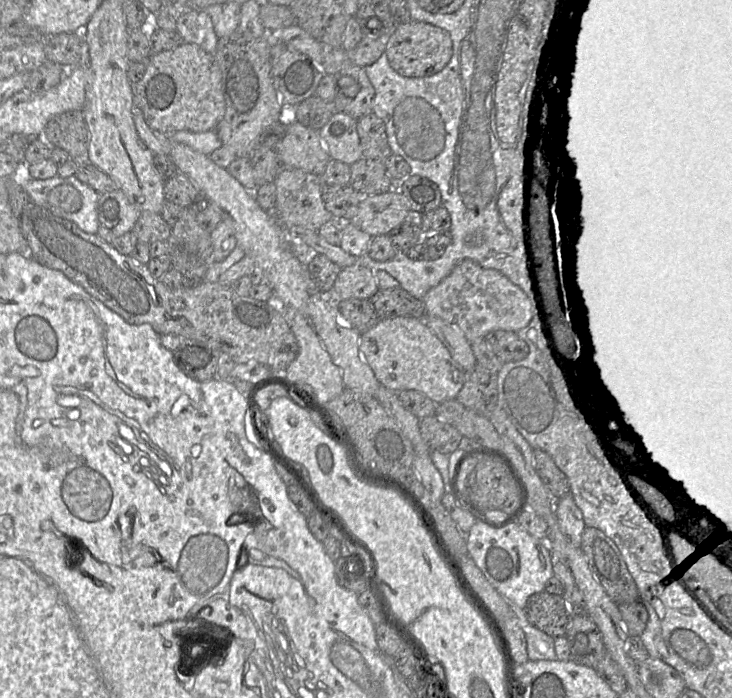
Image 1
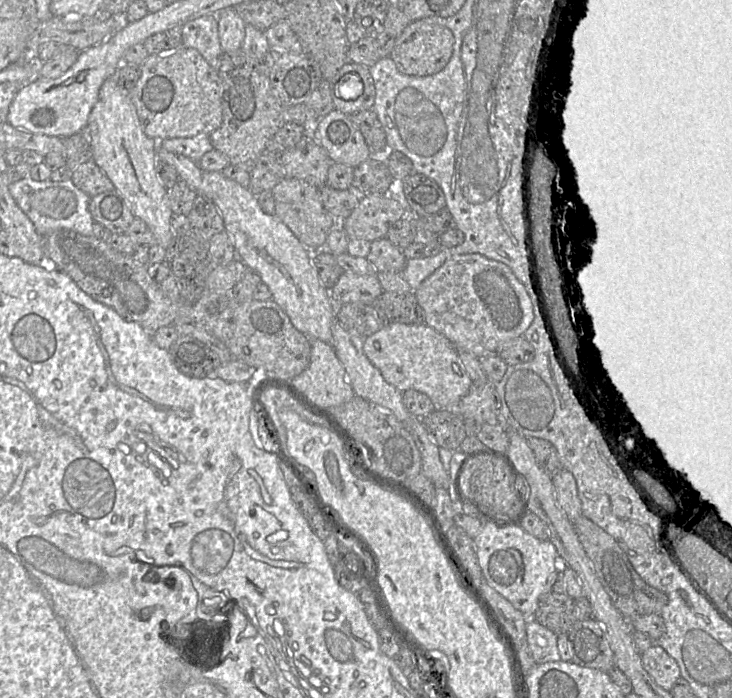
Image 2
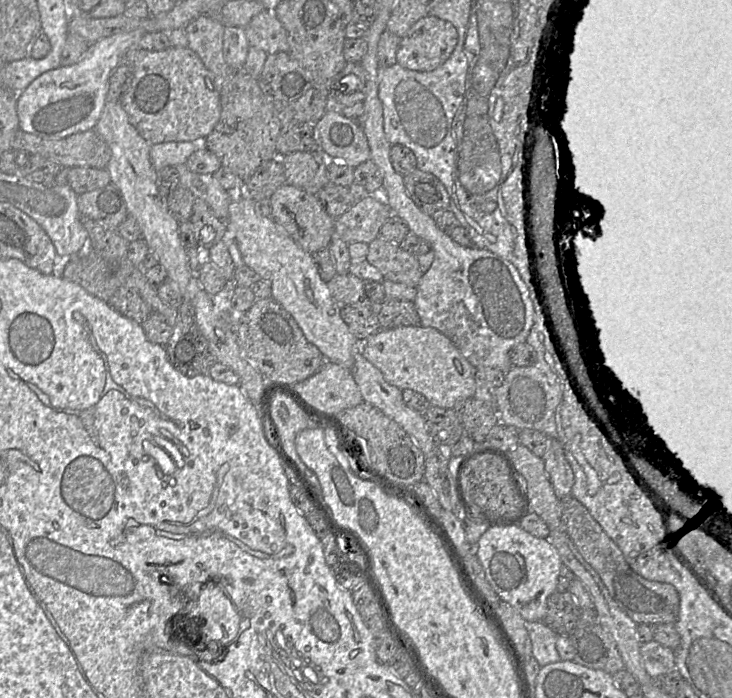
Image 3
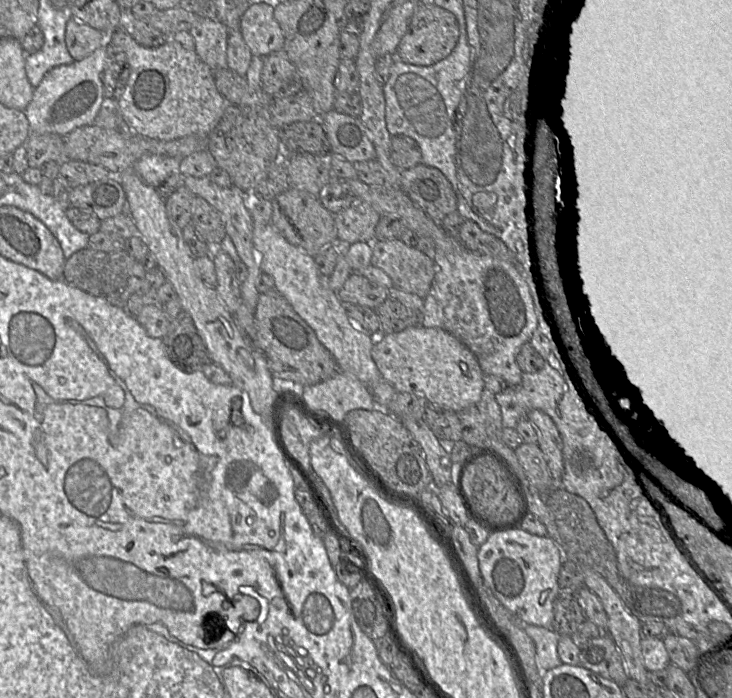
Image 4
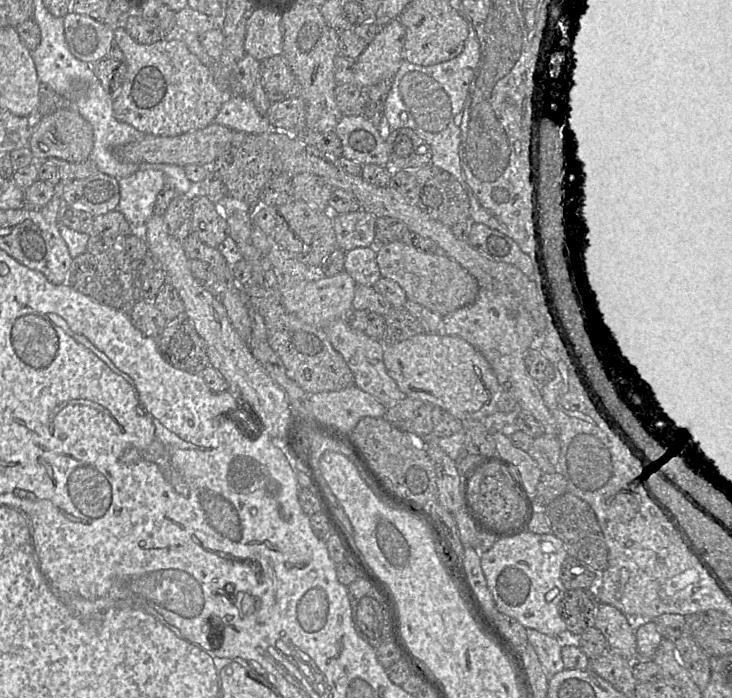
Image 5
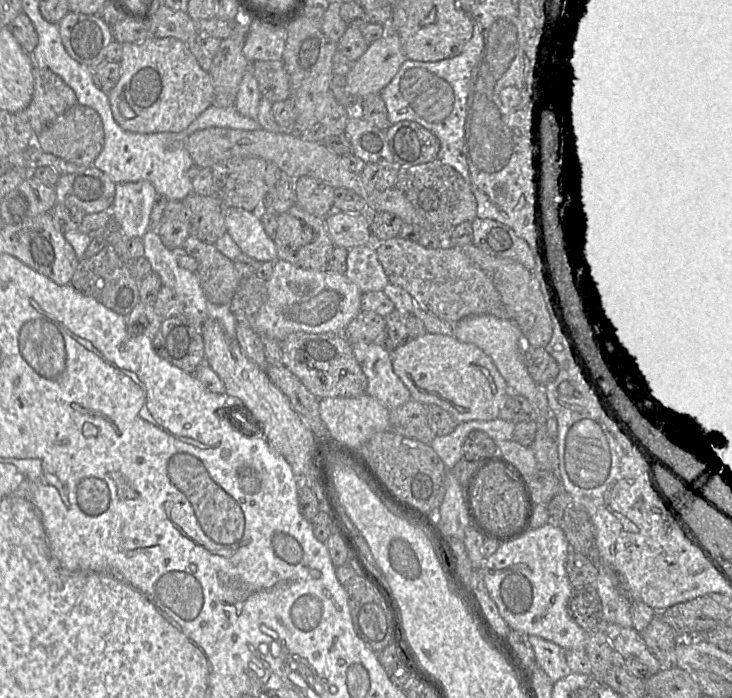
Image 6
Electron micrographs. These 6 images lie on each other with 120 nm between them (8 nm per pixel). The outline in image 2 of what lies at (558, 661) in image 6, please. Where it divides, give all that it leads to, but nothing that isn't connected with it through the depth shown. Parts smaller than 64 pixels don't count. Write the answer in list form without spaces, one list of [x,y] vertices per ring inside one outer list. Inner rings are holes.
[[[532,618],[526,623],[526,642],[536,664],[559,661],[558,636]]]

